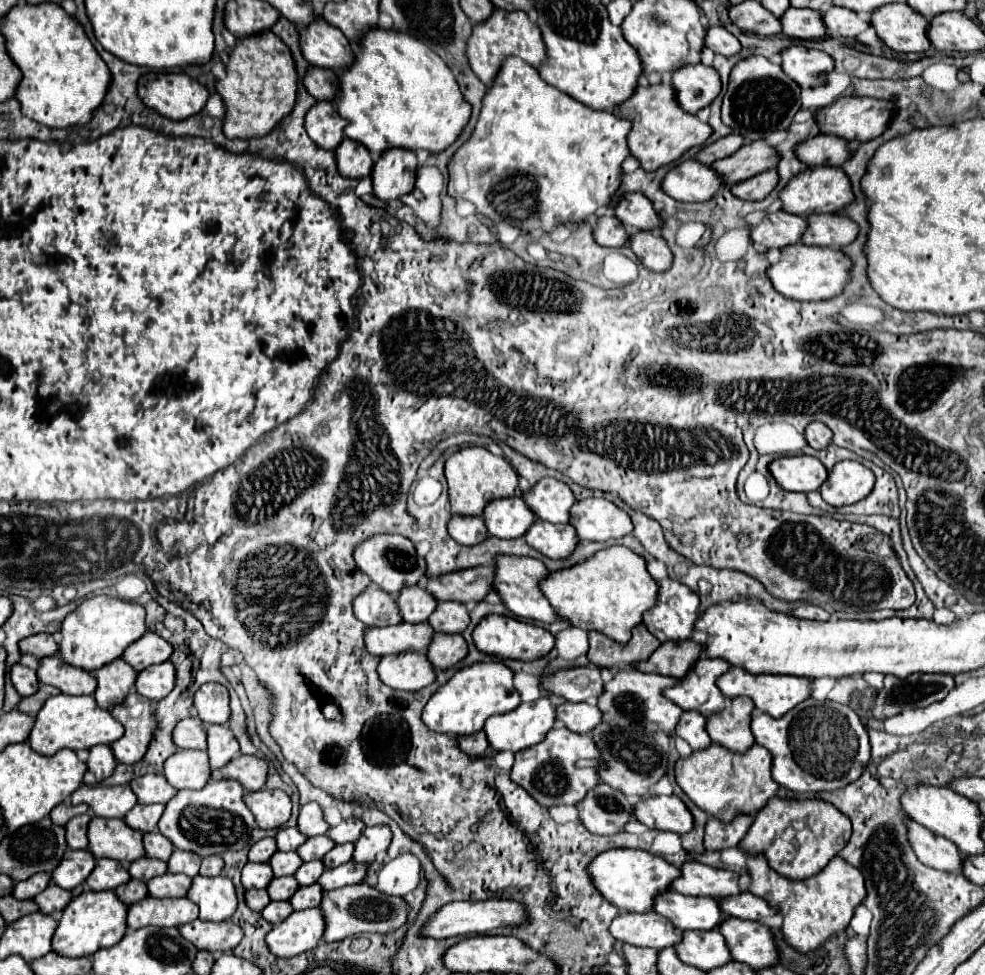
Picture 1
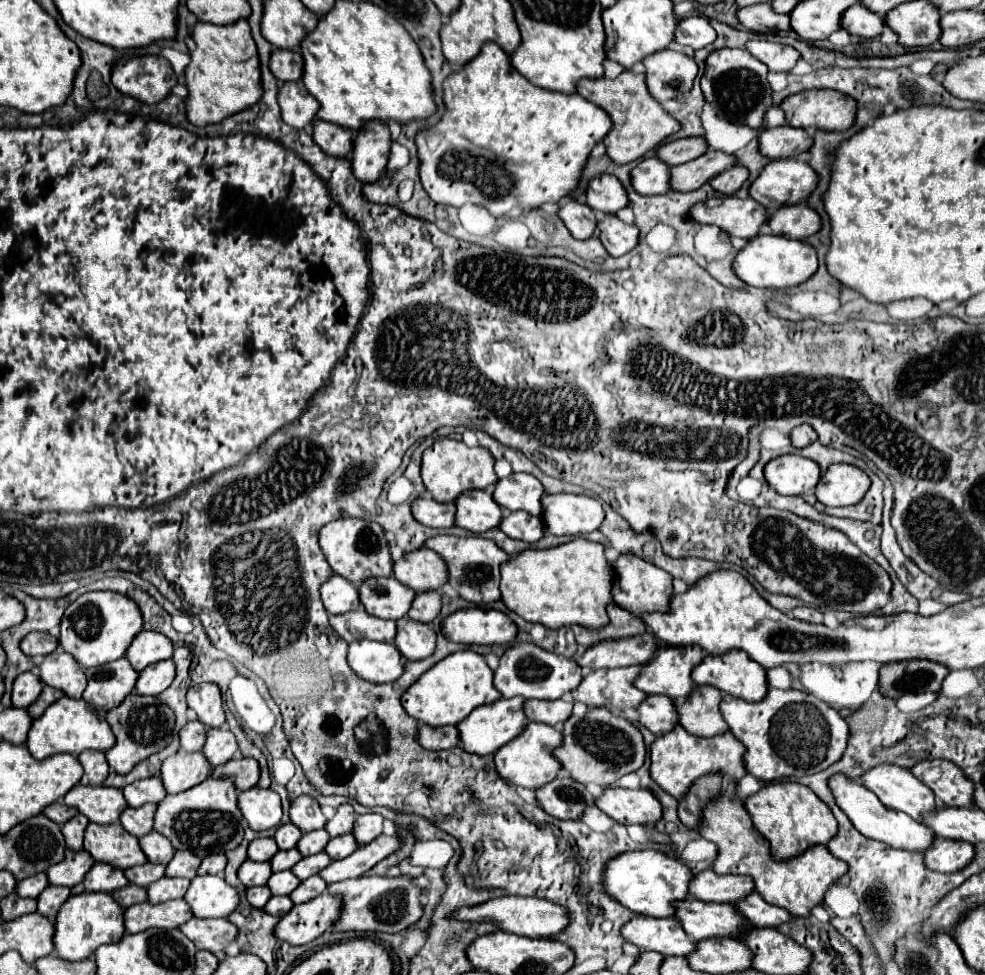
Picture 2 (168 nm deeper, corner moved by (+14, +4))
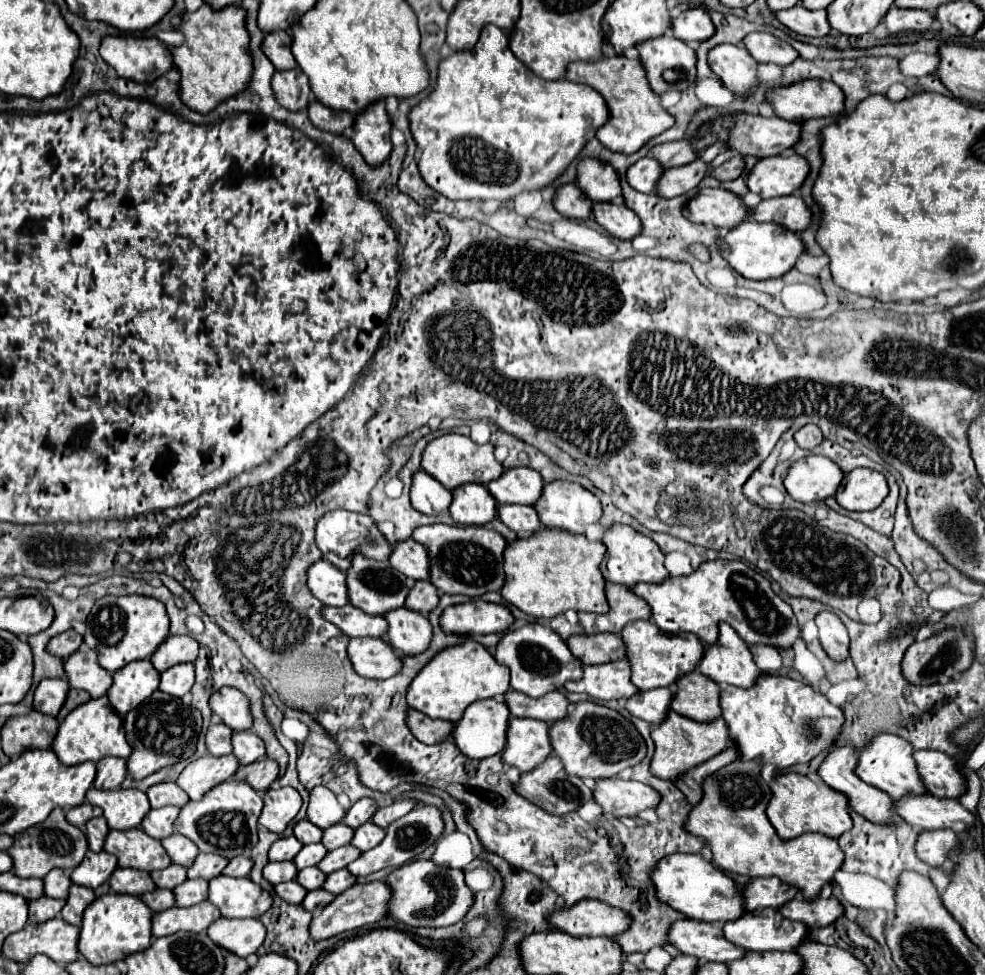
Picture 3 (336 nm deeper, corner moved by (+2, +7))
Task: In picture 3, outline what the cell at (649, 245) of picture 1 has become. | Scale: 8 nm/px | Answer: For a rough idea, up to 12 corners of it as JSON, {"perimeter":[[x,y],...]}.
{"perimeter":[[594,203],[592,215],[612,237],[634,239],[640,219],[626,205]]}

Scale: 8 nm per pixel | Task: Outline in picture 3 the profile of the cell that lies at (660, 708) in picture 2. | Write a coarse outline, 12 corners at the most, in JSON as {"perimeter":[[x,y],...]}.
{"perimeter":[[638,691],[628,697],[630,715],[662,723],[672,691]]}

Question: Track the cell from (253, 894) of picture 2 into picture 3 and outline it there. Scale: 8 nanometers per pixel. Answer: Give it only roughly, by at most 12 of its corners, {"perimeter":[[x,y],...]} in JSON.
{"perimeter":[[296,881],[274,887],[288,903],[302,903],[308,893]]}

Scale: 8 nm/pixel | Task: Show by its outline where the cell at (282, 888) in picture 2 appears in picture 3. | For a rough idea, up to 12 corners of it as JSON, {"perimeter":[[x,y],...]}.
{"perimeter":[[306,867],[296,881],[308,891],[320,889],[326,873],[318,867]]}

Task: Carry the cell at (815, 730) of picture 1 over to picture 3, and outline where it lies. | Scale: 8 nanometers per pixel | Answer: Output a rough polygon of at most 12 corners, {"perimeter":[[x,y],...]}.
{"perimeter":[[782,675],[720,685],[740,757],[778,769],[838,739],[842,709]]}

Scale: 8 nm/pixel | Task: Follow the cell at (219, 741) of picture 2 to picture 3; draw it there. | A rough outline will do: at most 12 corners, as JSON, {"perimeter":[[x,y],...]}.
{"perimeter":[[252,731],[234,733],[240,765],[266,757],[264,741]]}

